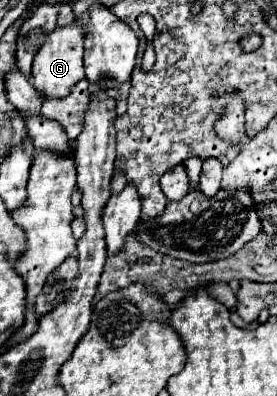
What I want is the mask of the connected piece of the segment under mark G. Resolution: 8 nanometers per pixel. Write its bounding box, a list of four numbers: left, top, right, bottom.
[33,21,85,97]

